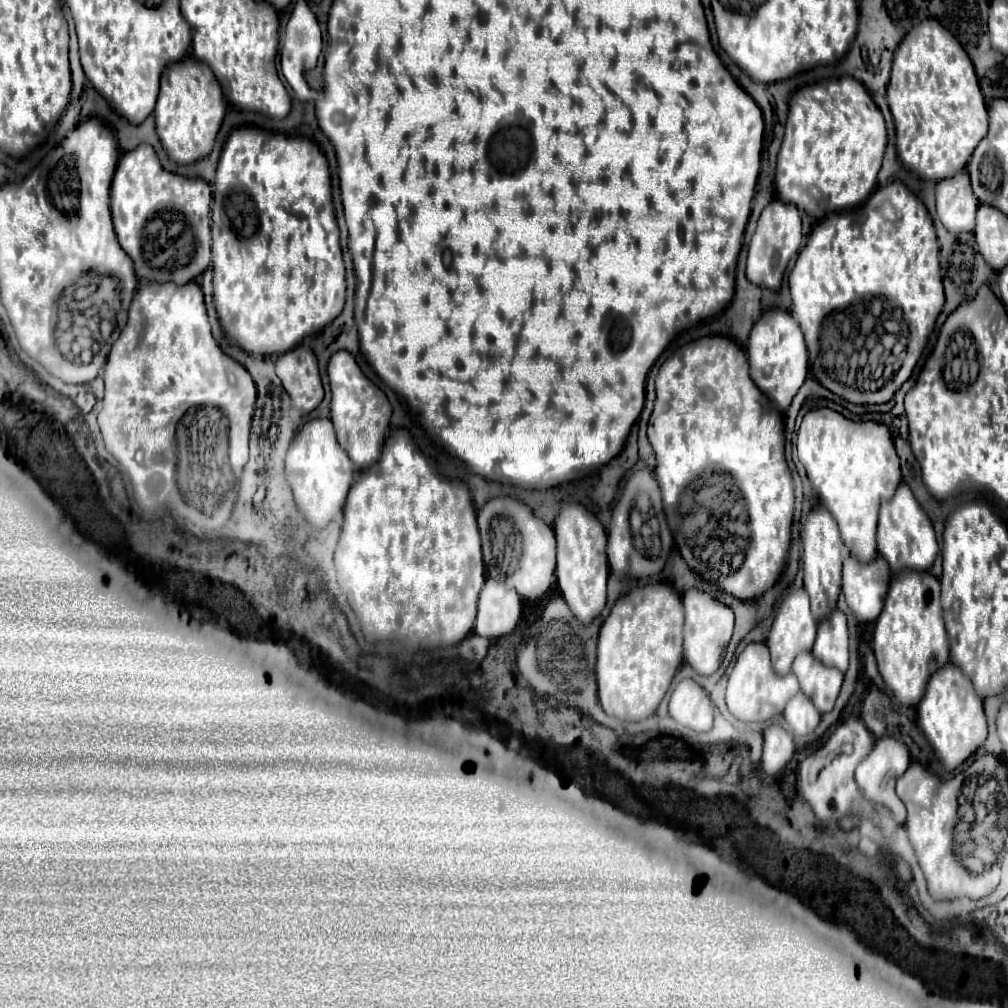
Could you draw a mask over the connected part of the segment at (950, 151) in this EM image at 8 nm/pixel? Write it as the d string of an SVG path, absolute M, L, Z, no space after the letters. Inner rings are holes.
M923 19L919 25L915 25L899 43L895 57L893 57L893 71L891 71L891 79L887 85L887 101L889 101L889 109L893 113L895 119L895 127L897 127L897 155L903 161L903 165L907 165L909 169L917 171L921 179L933 179L939 181L943 177L953 177L955 173L959 173L959 169L963 169L971 157L971 153L975 151L975 145L979 145L979 141L987 135L987 107L985 107L985 99L975 75L975 67L967 55L967 51L961 47L961 43L951 35L951 31L947 31L937 19Z

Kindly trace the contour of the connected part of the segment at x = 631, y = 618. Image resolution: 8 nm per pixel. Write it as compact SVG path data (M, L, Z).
M647 583L621 595L609 617L603 621L597 639L597 685L599 701L607 715L623 721L643 721L655 713L667 693L675 671L683 663L683 603L669 583Z

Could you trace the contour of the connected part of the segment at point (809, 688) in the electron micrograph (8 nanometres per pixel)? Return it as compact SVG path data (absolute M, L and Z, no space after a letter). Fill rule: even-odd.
M803 651L793 661L793 673L799 679L803 693L807 693L811 701L815 701L819 713L833 709L843 683L843 673L837 667L823 665L813 657L811 651Z

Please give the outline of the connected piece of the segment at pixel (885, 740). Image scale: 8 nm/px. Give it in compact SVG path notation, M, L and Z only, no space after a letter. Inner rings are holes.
M881 737L873 743L871 753L857 765L855 769L855 781L859 785L859 789L863 791L863 795L871 801L871 803L881 803L885 807L891 809L893 817L897 823L905 823L905 805L903 801L895 795L895 781L907 771L911 763L909 757L909 749L903 741L895 739L895 737Z

